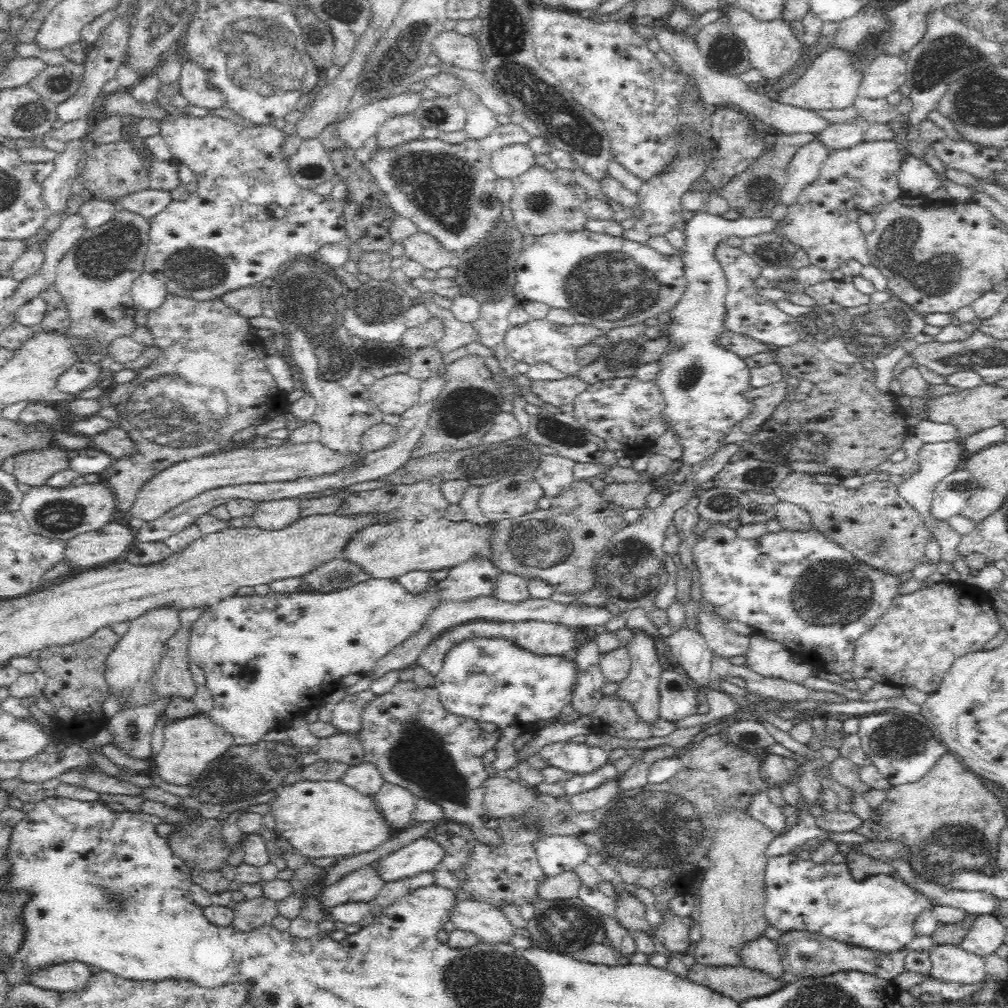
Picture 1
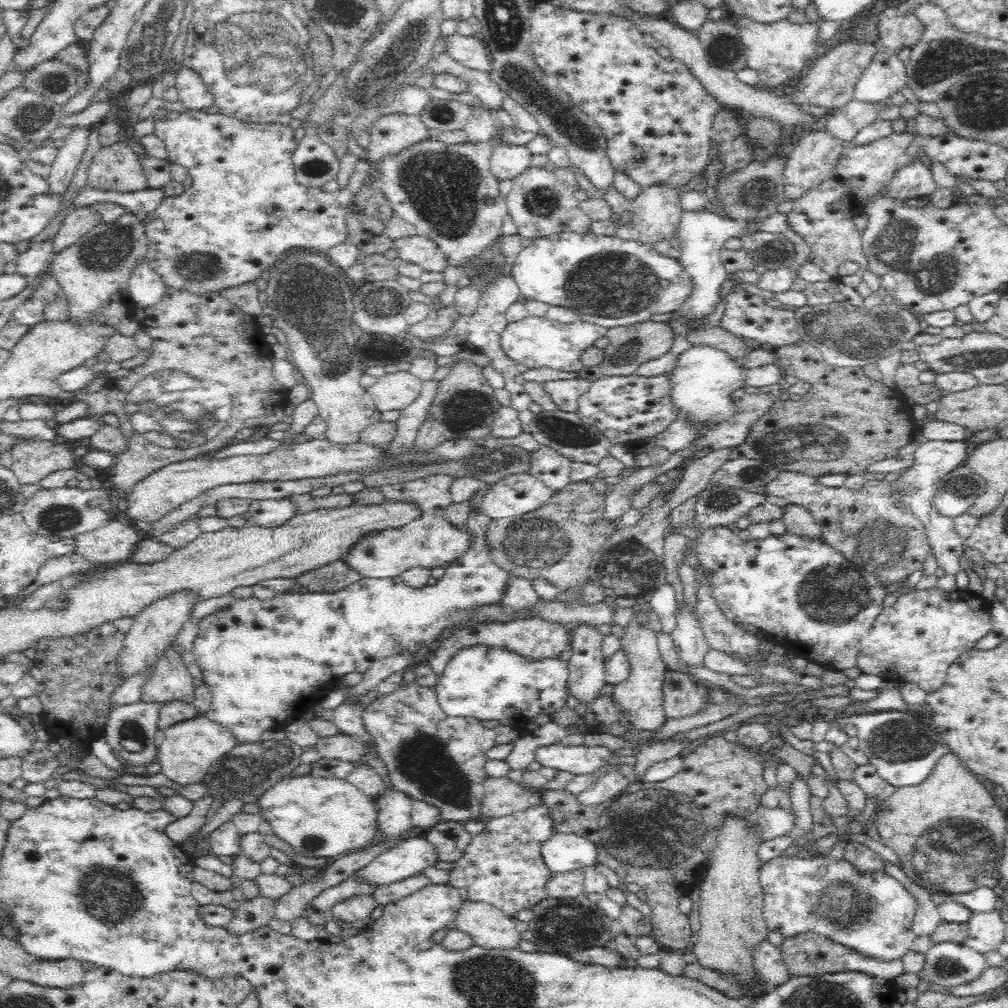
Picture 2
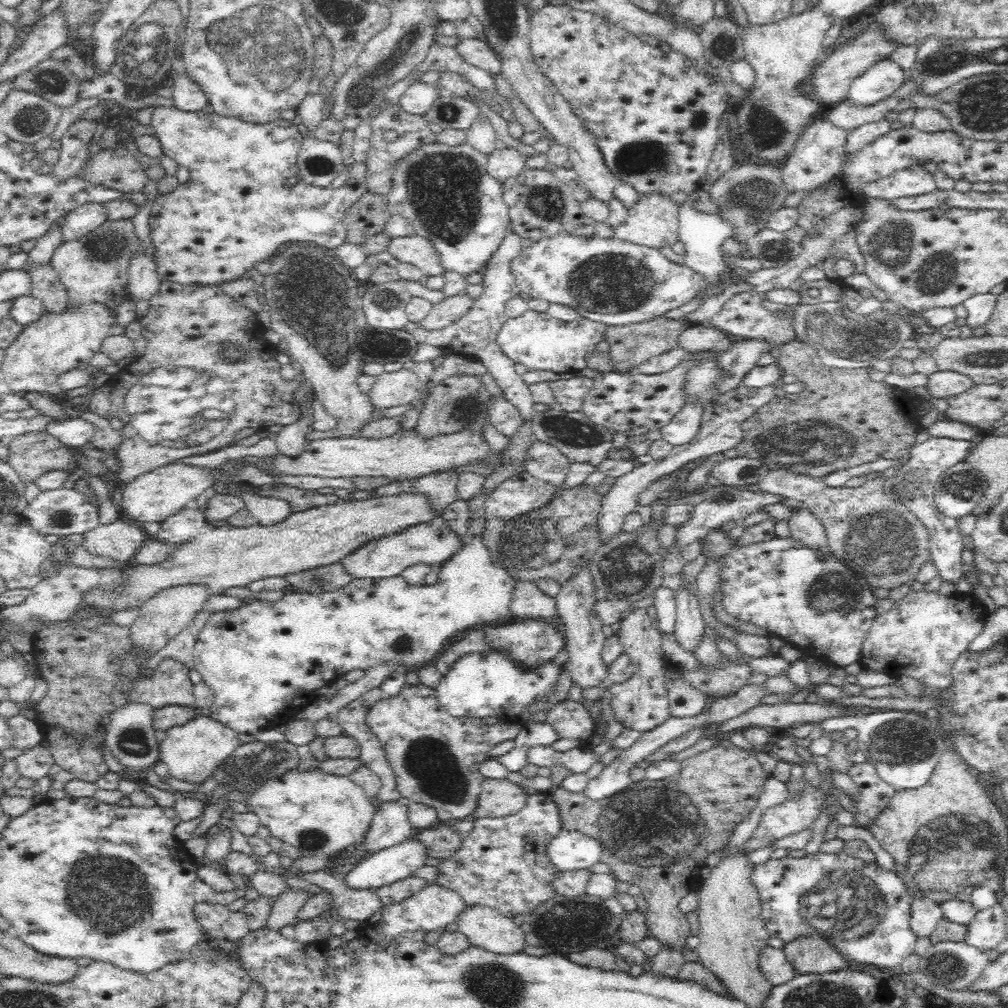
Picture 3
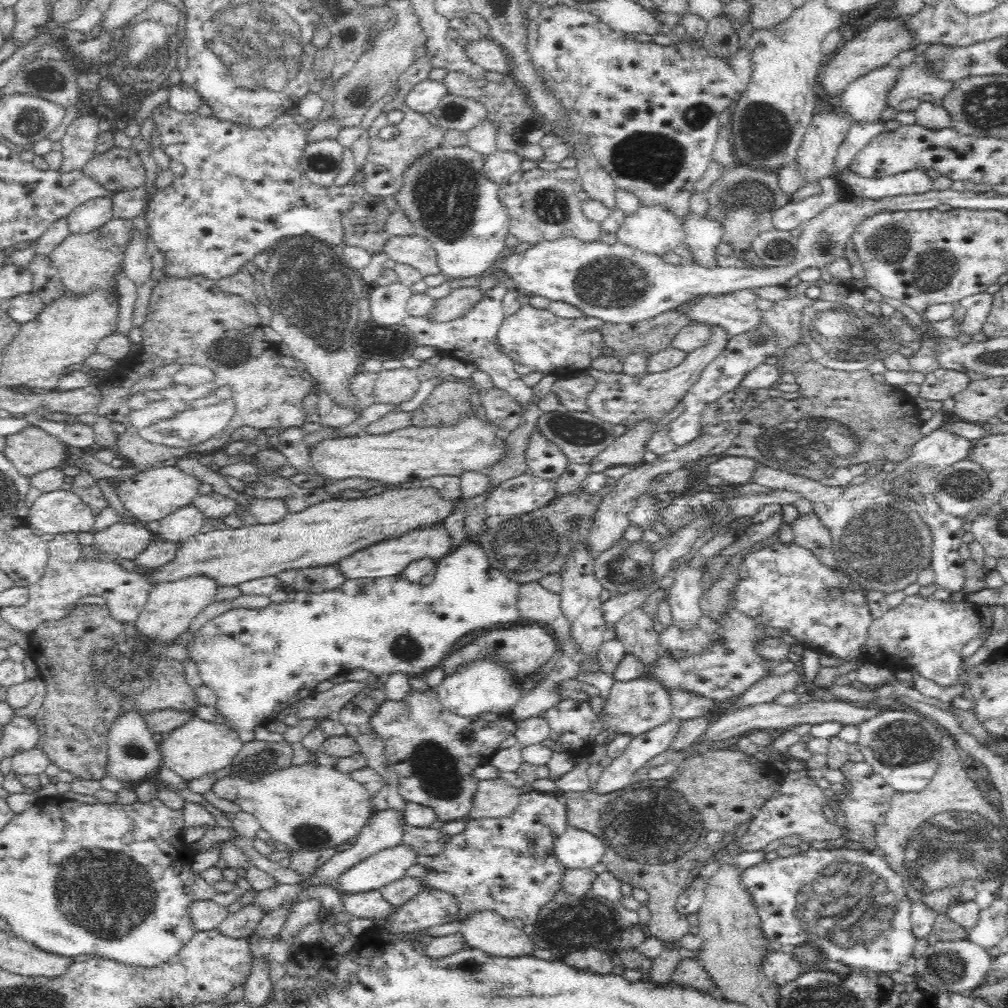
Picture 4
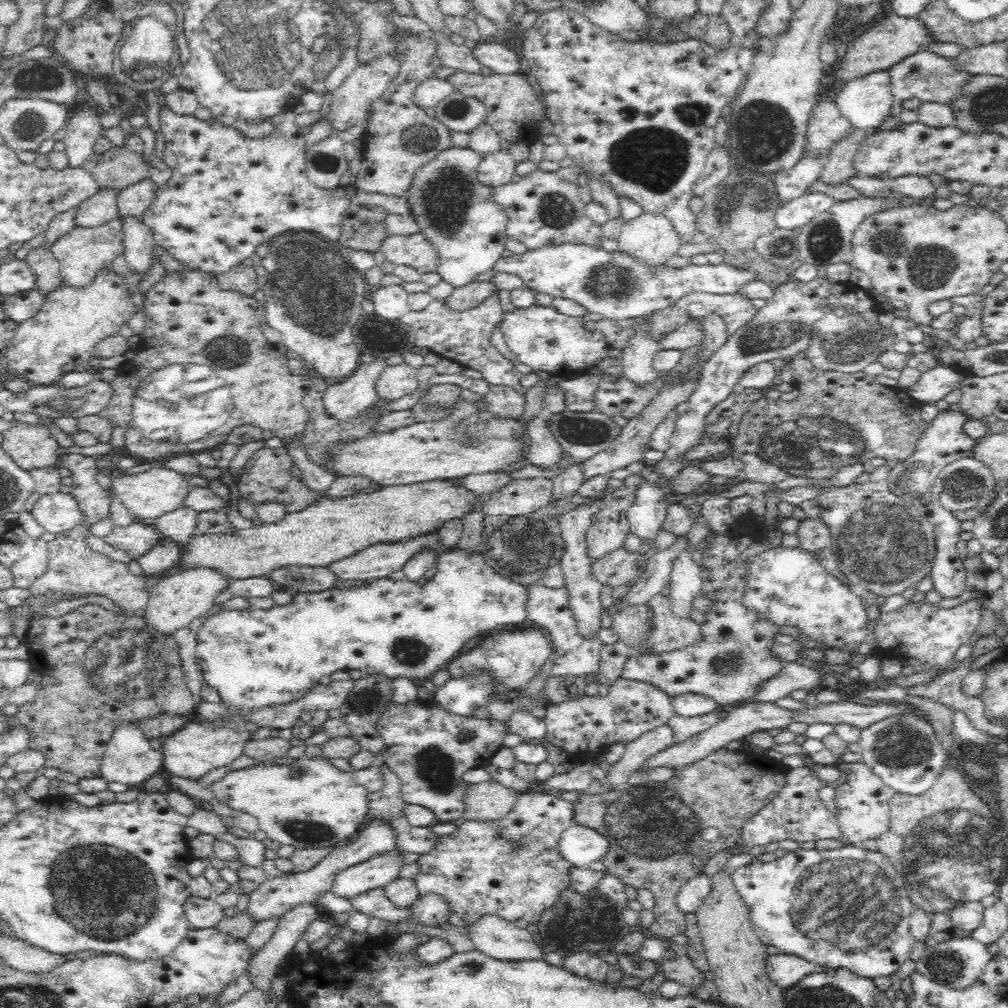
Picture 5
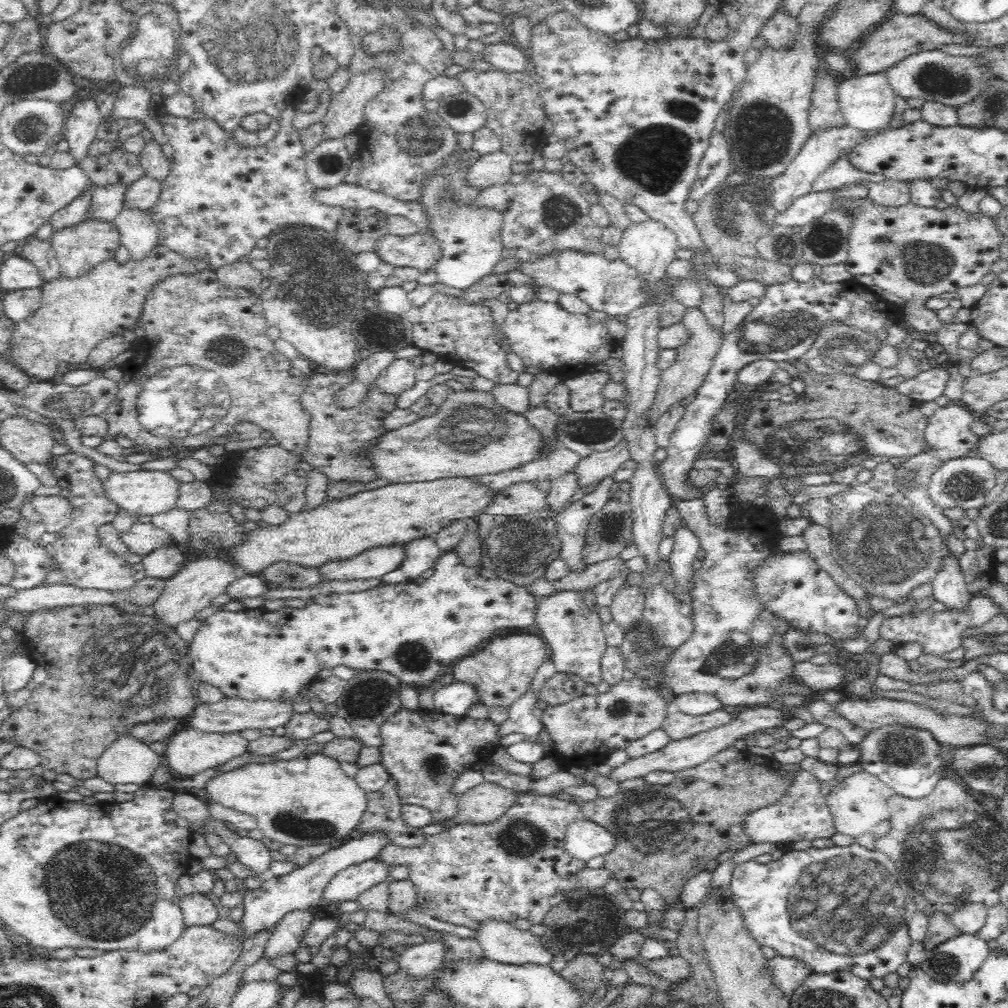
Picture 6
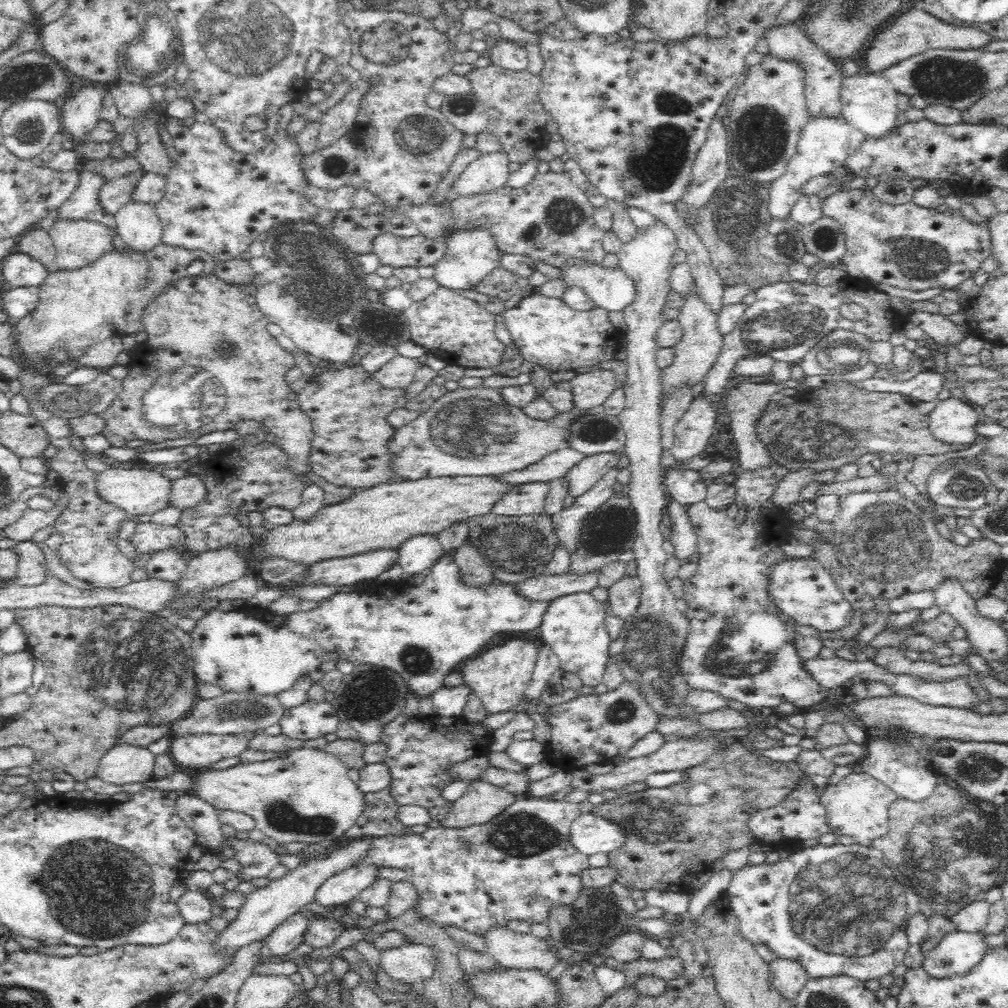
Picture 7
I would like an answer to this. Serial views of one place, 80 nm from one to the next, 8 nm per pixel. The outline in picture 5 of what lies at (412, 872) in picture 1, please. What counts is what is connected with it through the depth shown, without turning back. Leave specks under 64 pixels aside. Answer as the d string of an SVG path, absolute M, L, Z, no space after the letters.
M402 850L376 854L340 872L331 890L340 898L350 898L378 887L383 888L385 884L400 878L399 872L404 865Z

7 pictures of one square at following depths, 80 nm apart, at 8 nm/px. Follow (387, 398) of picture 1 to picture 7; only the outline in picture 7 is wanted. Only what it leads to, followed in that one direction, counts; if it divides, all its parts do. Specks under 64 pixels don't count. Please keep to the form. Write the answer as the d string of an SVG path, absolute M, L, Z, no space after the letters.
M397 354L373 374L374 380L386 389L408 388L414 381L414 373L419 369L418 363L418 359Z

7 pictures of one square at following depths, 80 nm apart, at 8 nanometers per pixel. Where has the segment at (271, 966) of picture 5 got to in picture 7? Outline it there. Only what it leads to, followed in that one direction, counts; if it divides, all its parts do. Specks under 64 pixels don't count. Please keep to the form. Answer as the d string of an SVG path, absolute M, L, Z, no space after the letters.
M298 911L266 938L266 946L274 956L290 955L304 942L308 926L310 921L302 915L302 911Z

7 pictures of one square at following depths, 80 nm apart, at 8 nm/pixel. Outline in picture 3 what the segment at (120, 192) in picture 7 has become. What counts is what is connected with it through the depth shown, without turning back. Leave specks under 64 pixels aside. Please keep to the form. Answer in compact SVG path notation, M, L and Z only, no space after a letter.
M100 203L79 206L64 214L60 244L82 239L106 221L106 207Z

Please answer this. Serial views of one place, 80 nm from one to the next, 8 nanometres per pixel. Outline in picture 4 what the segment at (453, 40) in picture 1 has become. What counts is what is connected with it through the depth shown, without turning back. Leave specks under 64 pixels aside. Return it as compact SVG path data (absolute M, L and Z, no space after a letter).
M483 38L468 42L465 47L466 57L488 72L507 73L508 55L490 39Z

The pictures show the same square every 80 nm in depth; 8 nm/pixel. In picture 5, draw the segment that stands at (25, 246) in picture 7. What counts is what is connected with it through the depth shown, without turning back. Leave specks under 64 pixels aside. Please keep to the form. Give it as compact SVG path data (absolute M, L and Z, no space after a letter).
M36 248L29 252L25 264L34 273L34 289L44 298L62 285L59 263L53 259L51 249Z

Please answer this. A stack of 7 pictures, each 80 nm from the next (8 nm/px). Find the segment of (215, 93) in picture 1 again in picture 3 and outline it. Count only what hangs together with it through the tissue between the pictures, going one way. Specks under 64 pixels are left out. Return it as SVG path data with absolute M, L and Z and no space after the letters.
M186 72L171 77L173 99L176 107L182 111L203 111L210 104L208 97Z

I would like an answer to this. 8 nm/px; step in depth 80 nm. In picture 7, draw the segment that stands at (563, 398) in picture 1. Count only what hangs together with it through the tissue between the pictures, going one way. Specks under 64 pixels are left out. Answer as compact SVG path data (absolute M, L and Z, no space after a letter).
M596 369L592 372L577 373L568 380L571 386L573 408L588 411L600 406L618 386L612 371Z

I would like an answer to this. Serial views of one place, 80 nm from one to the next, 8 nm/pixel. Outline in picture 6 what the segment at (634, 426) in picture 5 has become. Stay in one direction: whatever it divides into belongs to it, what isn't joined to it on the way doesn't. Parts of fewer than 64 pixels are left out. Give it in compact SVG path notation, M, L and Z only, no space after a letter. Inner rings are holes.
M687 309L681 323L691 335L686 344L677 348L676 362L670 368L661 371L661 381L655 391L656 396L654 396L652 404L646 408L646 423L652 428L662 413L665 413L671 406L679 404L690 394L694 394L695 390L702 384L706 372L710 370L712 358L716 356L716 352L722 344L720 335L714 329L710 331L710 325L706 323L704 313L700 309ZM624 436L611 450L598 452L580 460L575 469L578 473L578 485L587 487L600 483L606 477L611 477L624 463L631 461L630 445Z

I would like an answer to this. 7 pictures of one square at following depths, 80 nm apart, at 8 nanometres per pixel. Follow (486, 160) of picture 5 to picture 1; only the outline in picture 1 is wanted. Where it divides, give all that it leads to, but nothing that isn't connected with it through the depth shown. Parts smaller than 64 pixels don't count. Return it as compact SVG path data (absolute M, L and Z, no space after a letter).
M510 144L492 153L491 169L497 178L515 179L534 165L535 153L526 144Z

